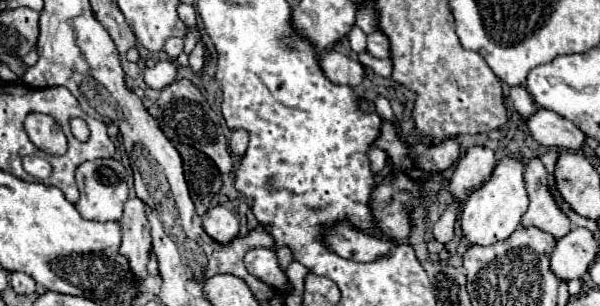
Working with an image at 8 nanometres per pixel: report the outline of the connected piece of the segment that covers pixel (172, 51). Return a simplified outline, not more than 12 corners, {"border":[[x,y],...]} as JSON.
{"border":[[167,39],[163,51],[171,61],[183,51],[183,39]]}

